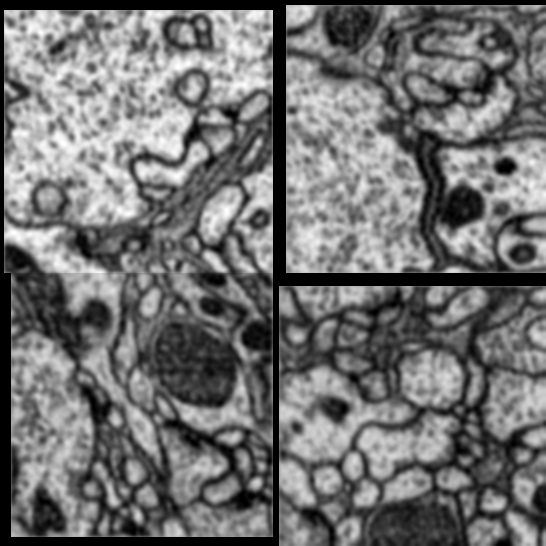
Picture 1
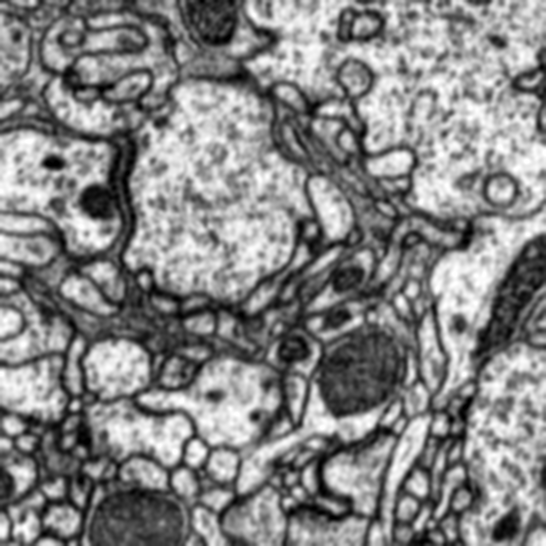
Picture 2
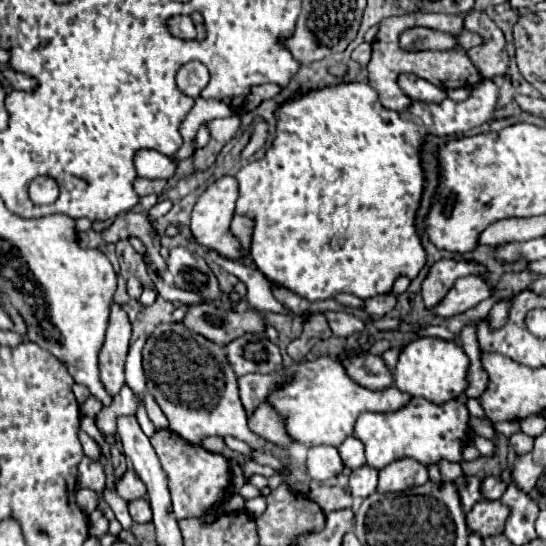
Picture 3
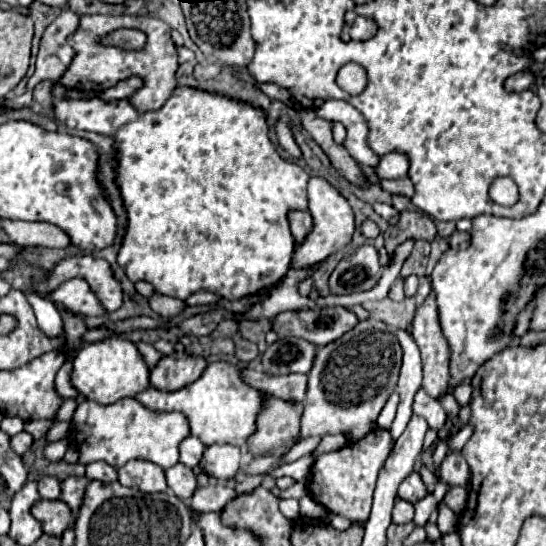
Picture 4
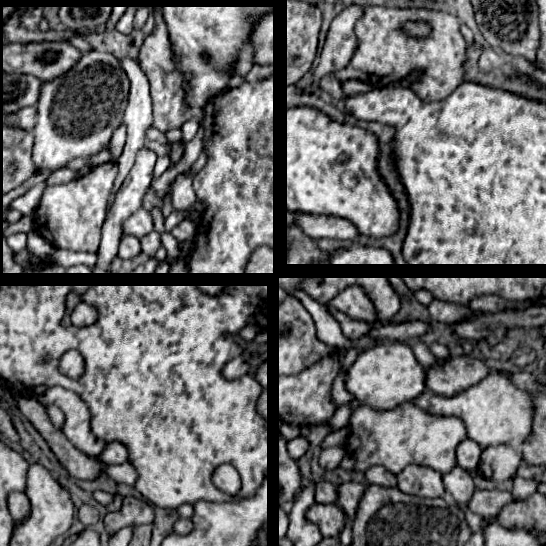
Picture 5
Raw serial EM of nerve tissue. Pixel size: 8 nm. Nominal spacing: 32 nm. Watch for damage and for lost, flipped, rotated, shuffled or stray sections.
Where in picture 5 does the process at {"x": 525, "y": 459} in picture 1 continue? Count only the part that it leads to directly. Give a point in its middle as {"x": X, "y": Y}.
{"x": 297, "y": 447}

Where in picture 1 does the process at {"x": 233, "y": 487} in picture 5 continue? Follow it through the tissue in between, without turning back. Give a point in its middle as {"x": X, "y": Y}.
{"x": 48, "y": 199}

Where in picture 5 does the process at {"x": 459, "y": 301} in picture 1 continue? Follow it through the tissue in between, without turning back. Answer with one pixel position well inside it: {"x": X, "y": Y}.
{"x": 353, "y": 302}

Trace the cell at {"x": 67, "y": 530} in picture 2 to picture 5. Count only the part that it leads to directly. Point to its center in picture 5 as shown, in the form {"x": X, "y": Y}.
{"x": 331, "y": 519}

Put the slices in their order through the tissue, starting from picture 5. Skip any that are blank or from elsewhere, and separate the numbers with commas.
5, 4, 3, 2, 1

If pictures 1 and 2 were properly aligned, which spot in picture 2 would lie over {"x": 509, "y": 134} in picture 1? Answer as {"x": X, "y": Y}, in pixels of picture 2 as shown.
{"x": 49, "y": 130}

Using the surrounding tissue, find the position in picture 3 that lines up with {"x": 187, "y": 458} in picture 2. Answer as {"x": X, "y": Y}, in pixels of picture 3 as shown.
{"x": 358, "y": 458}

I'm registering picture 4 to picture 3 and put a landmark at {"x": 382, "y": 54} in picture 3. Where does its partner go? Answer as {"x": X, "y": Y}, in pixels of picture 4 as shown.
{"x": 163, "y": 54}

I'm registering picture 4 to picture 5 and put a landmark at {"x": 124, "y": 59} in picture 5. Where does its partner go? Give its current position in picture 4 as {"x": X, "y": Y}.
{"x": 395, "y": 325}

